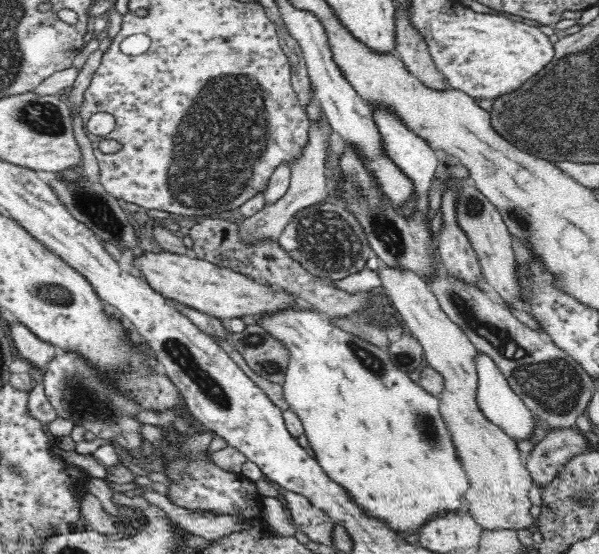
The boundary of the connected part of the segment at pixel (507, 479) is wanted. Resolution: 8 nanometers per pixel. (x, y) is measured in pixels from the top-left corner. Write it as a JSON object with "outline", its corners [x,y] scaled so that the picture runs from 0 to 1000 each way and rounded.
{"outline":[[[638,475],[628,491],[636,504],[638,534],[656,554],[671,588],[706,623],[715,661],[740,677],[741,704],[733,713],[735,742],[756,787],[763,819],[783,866],[785,879],[775,899],[781,926],[806,955],[895,957],[895,935],[886,928],[890,908],[885,903],[891,870],[878,838],[873,838],[865,801],[820,764],[796,735],[796,666],[790,655],[796,628],[740,563],[731,538],[694,491]]]}

